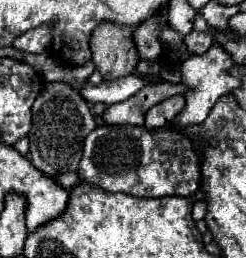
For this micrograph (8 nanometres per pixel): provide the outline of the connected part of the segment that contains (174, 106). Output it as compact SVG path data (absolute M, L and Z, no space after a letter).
M171 96L171 98L155 104L145 114L145 128L155 130L161 126L167 126L183 110L183 106L185 106L183 96Z

